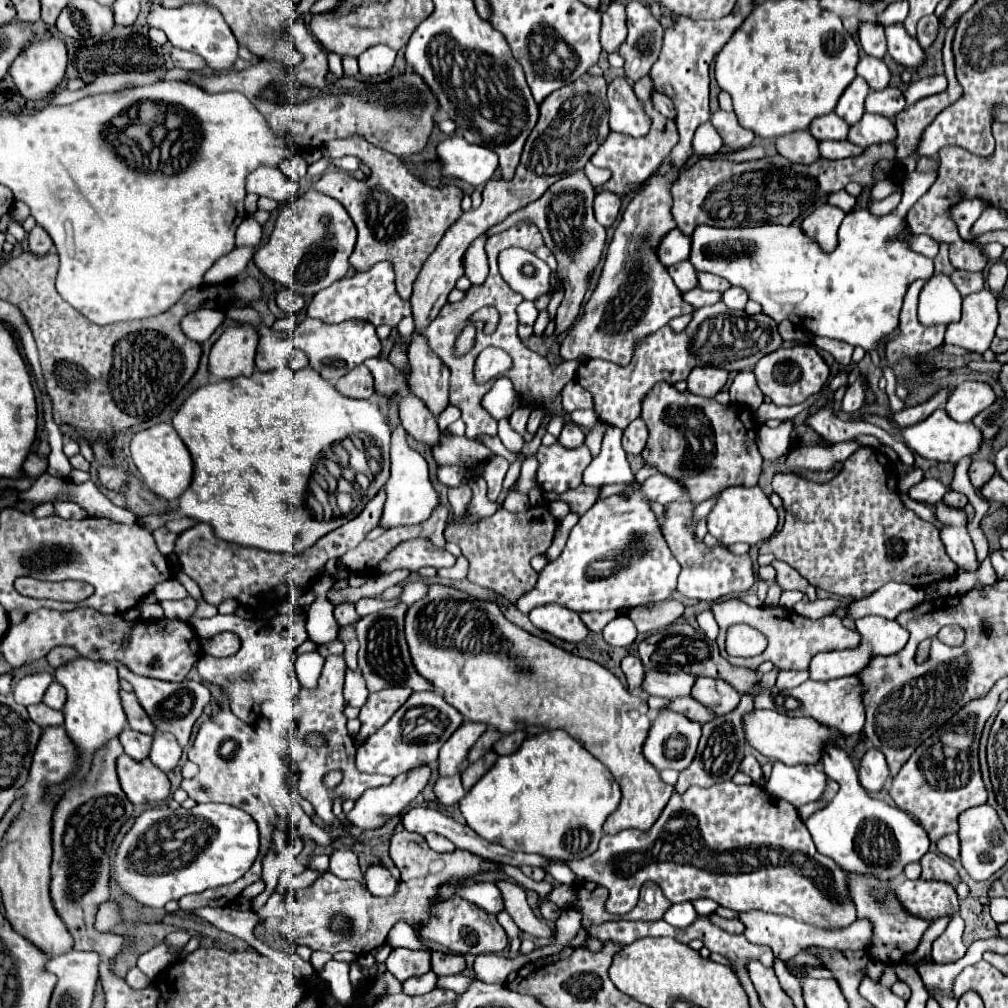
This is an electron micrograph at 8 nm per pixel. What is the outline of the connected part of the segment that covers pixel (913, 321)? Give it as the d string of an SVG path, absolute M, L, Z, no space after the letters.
M916 280L910 284L908 294L904 298L902 314L900 314L900 336L886 344L886 358L888 364L896 364L902 356L916 356L930 352L932 348L940 346L944 342L944 330L946 326L920 326L916 318L916 306L918 306L918 294L922 290L926 280Z

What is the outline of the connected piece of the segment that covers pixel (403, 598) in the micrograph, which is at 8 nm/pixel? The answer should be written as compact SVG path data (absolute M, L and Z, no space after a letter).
M423 582L407 583L403 586L403 591L398 597L398 600L411 606L414 602L426 596L427 589L428 585Z

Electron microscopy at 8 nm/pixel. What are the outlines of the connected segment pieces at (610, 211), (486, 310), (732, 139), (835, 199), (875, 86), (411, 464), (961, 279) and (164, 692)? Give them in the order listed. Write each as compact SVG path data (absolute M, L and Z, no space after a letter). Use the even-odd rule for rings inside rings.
M610 190L598 192L596 198L594 198L594 216L596 216L596 220L602 226L608 228L616 220L620 204L622 204L622 200L620 200L618 194L612 194Z
M484 307L475 314L478 314L478 318L486 318L486 327L484 328L486 334L492 334L496 330L499 322L499 314L495 308Z
M716 110L714 116L712 116L712 124L718 130L718 134L722 136L724 144L728 148L732 148L732 150L746 148L754 140L754 134L738 124L734 112L720 112L720 110Z
M840 190L840 192L834 192L834 194L828 196L828 204L838 206L838 208L842 208L844 212L850 212L852 206L854 206L854 202L856 202L856 198L850 196L846 190Z
M872 56L862 58L856 72L858 72L858 76L862 76L868 82L870 90L884 90L890 82L890 72L888 72L888 66L884 64L884 60L878 60Z
M396 394L387 400L387 415L391 428L391 451L390 451L390 480L386 484L386 504L382 510L380 526L384 530L406 526L406 524L420 524L432 514L432 510L438 504L438 494L430 482L428 476L428 464L426 460L408 446L406 442L406 430L402 428L398 411L399 398Z
M954 270L954 274L950 276L950 280L954 282L954 286L958 288L958 292L962 296L974 294L978 290L984 288L984 278L980 272L966 272L966 270Z
M118 666L118 670L120 670L120 676L126 678L134 686L134 694L136 694L140 706L150 716L152 724L156 726L156 732L170 732L170 734L174 734L174 738L178 740L180 746L186 746L190 740L194 722L200 718L204 706L210 702L210 690L202 682L194 682L194 680L164 682L164 680L136 676L124 666Z

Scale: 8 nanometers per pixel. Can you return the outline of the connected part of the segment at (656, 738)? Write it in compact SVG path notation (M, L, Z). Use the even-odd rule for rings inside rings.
M664 710L652 720L652 728L644 744L644 756L656 770L670 768L682 772L692 764L698 740L698 722Z

